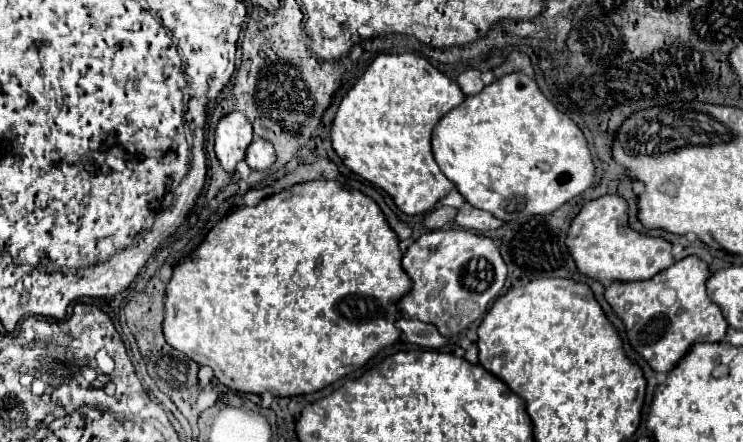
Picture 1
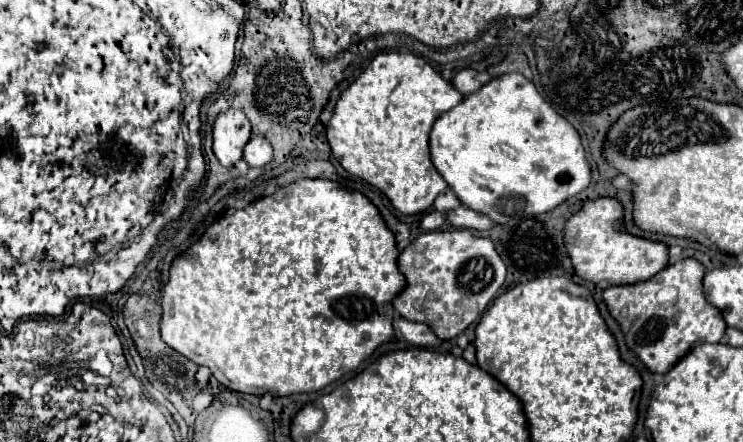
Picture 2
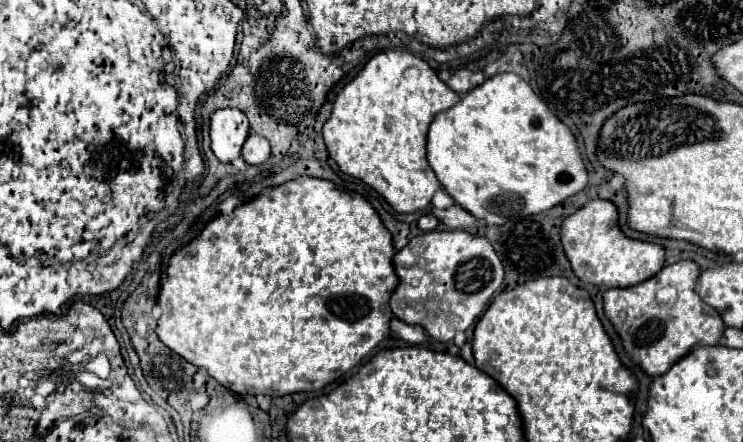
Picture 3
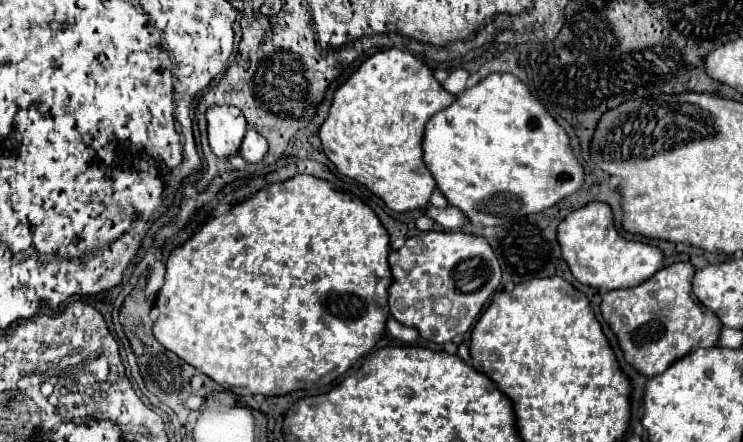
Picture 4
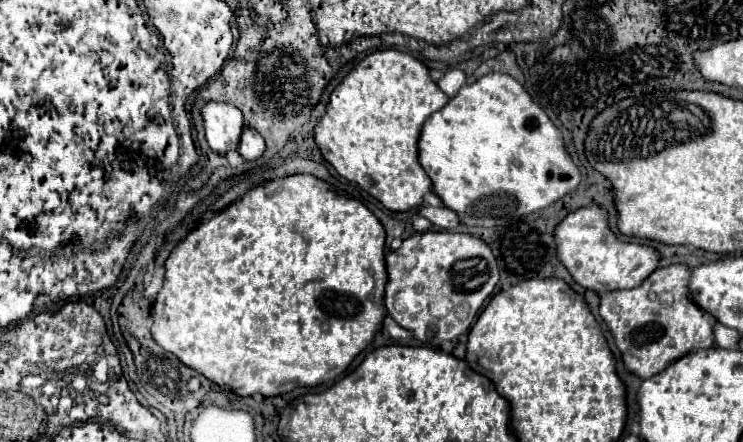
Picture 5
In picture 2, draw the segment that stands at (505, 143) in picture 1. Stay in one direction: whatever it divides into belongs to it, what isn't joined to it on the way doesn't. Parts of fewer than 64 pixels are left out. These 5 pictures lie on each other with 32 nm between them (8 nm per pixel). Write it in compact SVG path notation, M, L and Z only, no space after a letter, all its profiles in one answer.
M516 72L490 80L478 92L464 96L458 106L444 112L430 132L430 154L434 166L462 204L488 214L498 224L518 216L550 212L592 182L592 166L576 128L538 94L526 76Z

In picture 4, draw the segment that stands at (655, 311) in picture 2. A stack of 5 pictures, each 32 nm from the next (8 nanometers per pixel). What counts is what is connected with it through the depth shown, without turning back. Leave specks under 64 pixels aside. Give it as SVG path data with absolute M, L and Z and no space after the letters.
M676 262L672 266L666 266L658 270L652 278L642 282L640 286L626 288L626 290L610 290L602 296L602 316L618 336L620 348L624 352L624 358L628 364L638 368L644 376L652 378L666 368L670 368L676 360L684 358L690 350L704 346L716 346L720 338L720 318L710 308L706 310L704 304L700 304L692 292L692 274L696 274L696 268L690 262Z

